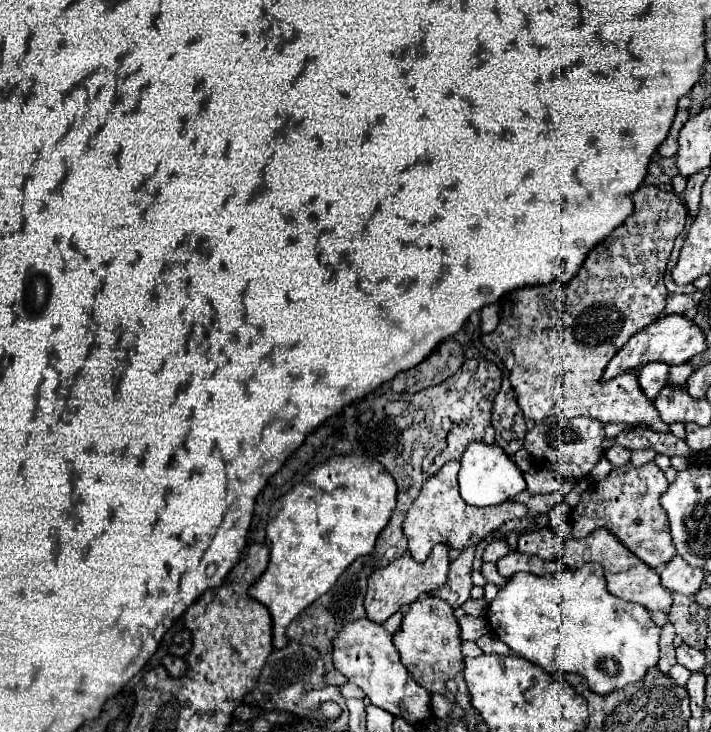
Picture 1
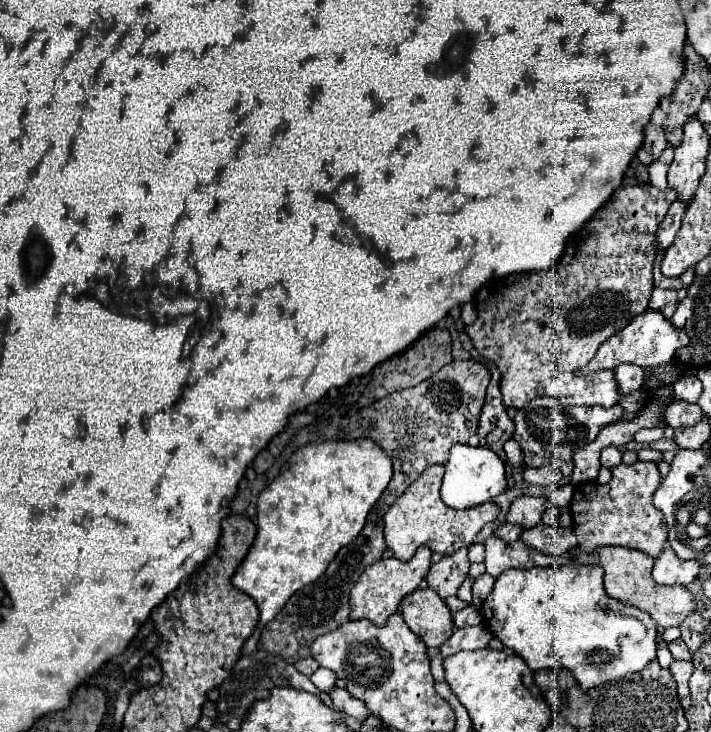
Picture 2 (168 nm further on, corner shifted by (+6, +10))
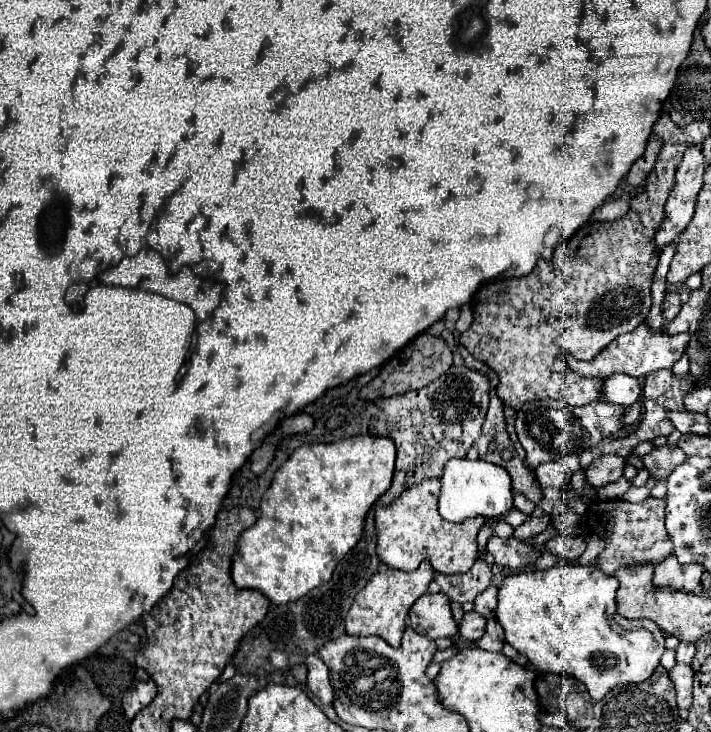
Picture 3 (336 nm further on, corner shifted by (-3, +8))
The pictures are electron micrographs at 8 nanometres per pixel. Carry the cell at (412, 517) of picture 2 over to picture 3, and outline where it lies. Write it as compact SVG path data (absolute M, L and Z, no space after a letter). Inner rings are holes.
M439 478L423 480L405 490L393 504L375 512L377 554L387 566L411 572L427 558L437 572L457 574L467 572L477 560L477 534L485 524L483 516L475 516L459 524L443 520L437 512L439 486Z

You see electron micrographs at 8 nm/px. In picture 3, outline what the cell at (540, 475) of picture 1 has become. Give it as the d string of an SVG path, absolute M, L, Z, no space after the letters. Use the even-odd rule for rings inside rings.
M547 462L547 464L539 464L535 468L535 476L537 482L541 484L541 488L557 488L557 490L565 490L567 482L571 480L571 470L563 464L563 462Z

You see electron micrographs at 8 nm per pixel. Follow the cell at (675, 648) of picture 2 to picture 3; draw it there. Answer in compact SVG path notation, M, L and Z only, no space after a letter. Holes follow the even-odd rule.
M681 642L681 644L677 646L677 662L691 664L693 654L695 654L695 646L693 646L691 642Z

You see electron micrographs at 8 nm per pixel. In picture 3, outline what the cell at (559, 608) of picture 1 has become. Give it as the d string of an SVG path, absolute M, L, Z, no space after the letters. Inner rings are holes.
M559 564L549 570L509 574L499 588L499 606L495 616L505 630L505 640L515 650L525 654L535 670L571 674L587 686L593 700L601 700L615 684L639 684L647 680L665 652L665 634L655 622L627 620L619 616L615 606L617 588L617 578L603 574L593 566L581 564Z

